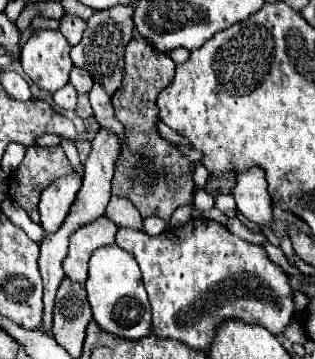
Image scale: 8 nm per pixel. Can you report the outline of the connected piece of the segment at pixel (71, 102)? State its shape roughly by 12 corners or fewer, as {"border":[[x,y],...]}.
{"border":[[67,83],[53,101],[61,109],[77,107],[77,91]]}

